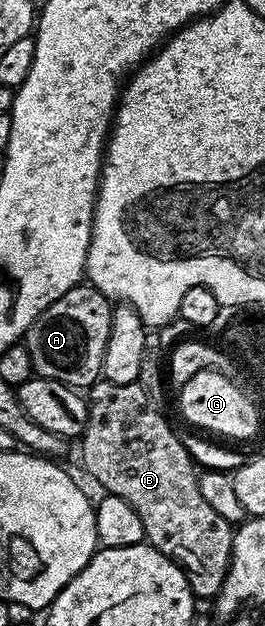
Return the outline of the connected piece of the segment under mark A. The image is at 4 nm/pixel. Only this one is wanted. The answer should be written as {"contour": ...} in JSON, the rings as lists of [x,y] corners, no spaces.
{"contour":[[[90,283],[74,285],[68,293],[61,295],[57,303],[53,303],[27,329],[25,344],[29,355],[33,359],[35,373],[40,377],[57,379],[61,383],[70,385],[72,389],[80,391],[100,380],[103,372],[103,356],[105,343],[109,343],[109,331],[113,316],[112,302],[99,289]]]}

